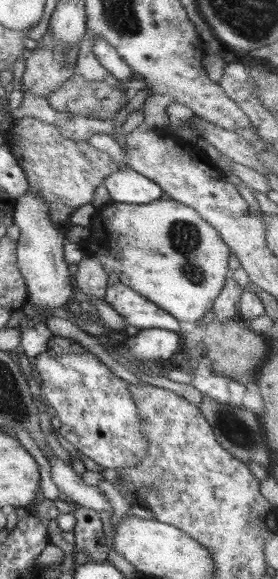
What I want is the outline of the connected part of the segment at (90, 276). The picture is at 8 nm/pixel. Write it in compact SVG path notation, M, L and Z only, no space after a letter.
M95 256L83 257L77 265L78 269L74 275L76 290L78 288L88 298L104 300L109 277L104 272L104 266L99 262L99 258Z

